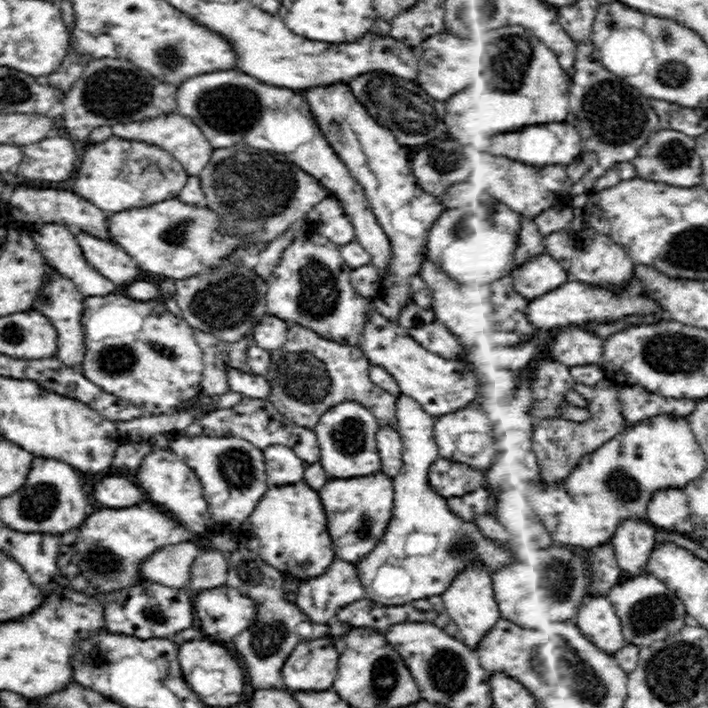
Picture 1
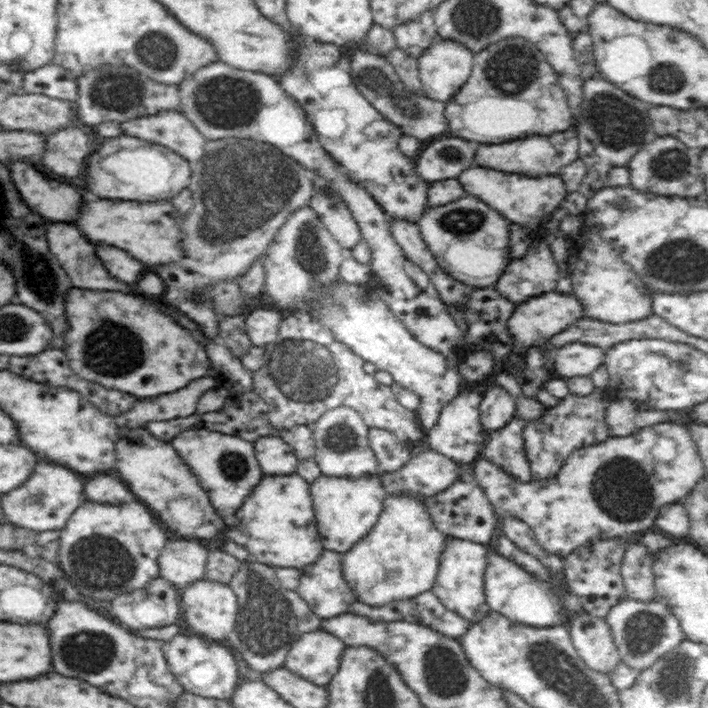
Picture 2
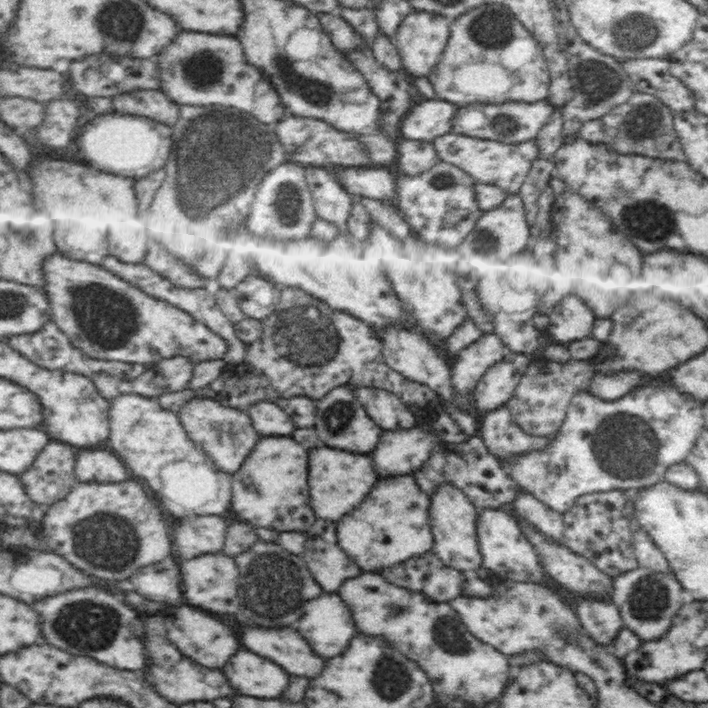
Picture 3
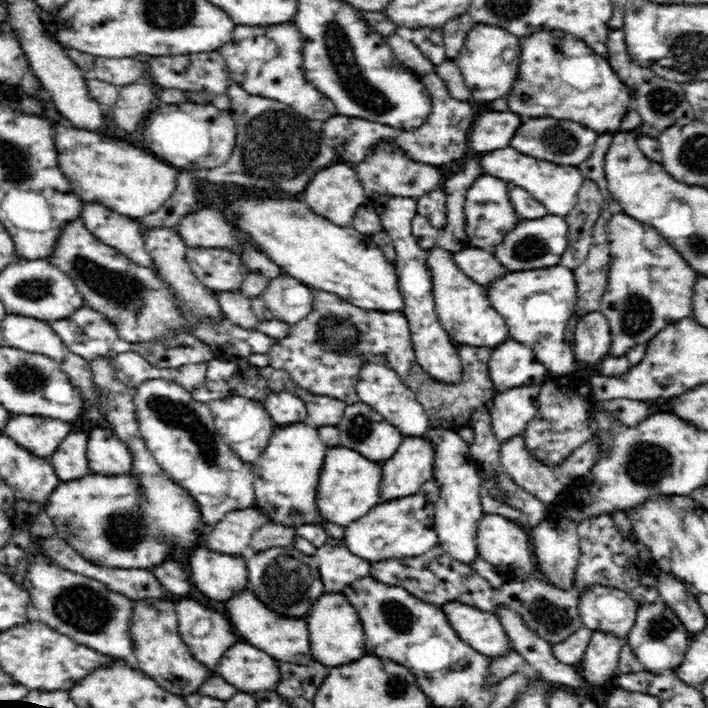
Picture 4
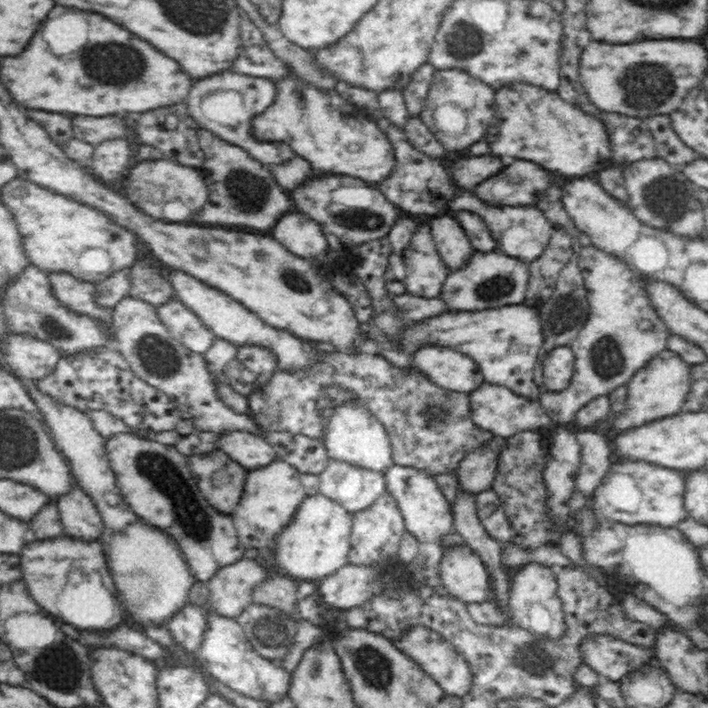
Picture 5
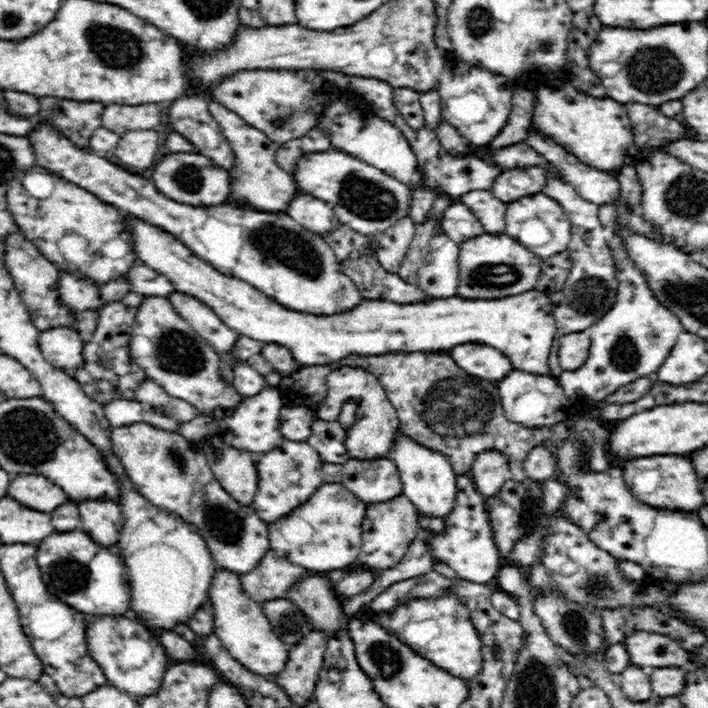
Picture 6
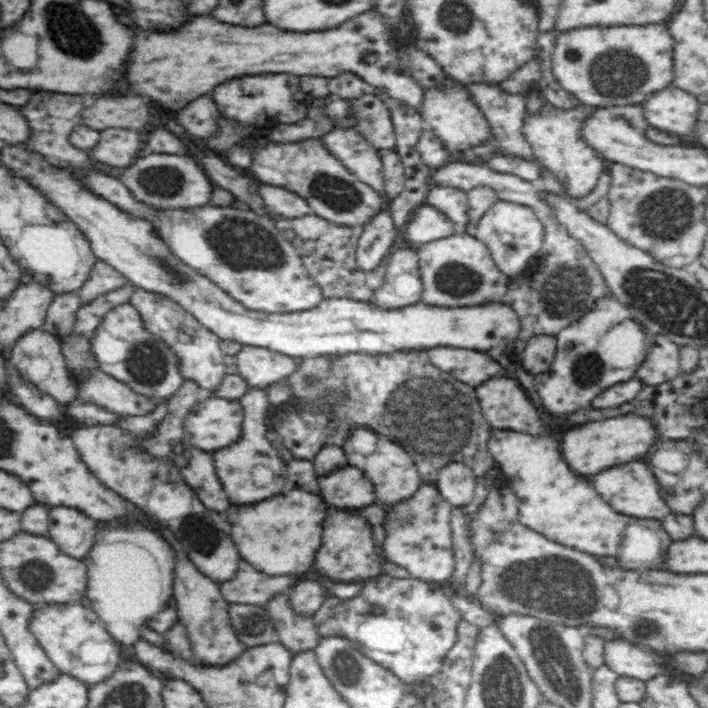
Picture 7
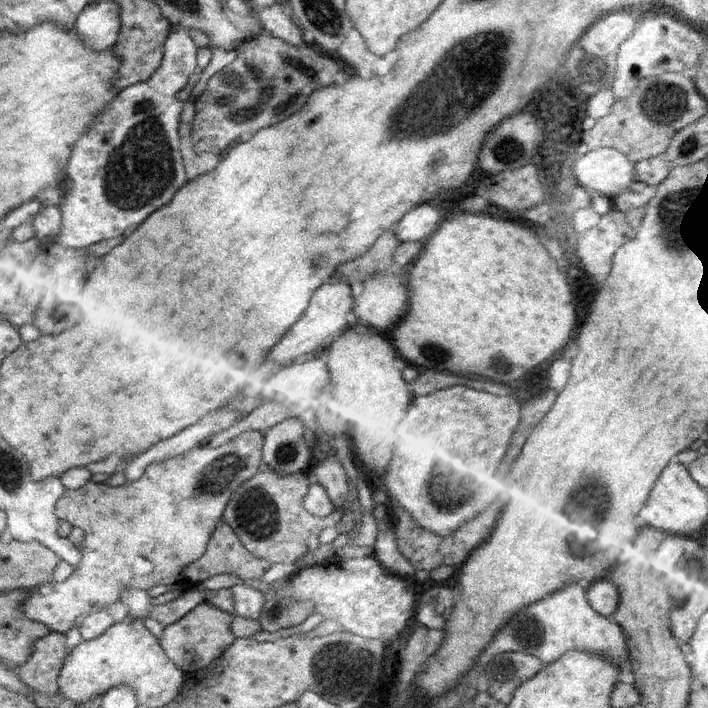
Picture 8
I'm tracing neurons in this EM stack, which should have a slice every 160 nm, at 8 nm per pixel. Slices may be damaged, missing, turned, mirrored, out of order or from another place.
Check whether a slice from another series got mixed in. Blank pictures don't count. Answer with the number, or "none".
8

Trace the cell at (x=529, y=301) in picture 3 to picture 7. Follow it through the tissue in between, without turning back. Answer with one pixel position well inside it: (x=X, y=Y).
(x=339, y=326)

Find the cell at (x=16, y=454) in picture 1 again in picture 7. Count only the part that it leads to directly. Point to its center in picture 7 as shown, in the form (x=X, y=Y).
(x=4, y=491)

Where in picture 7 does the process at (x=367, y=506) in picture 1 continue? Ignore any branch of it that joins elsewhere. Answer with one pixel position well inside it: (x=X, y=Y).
(x=281, y=537)

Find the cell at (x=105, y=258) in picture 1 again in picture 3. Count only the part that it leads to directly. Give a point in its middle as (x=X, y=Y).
(x=129, y=242)

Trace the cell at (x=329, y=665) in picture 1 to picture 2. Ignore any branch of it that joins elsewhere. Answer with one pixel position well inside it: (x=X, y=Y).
(x=317, y=656)

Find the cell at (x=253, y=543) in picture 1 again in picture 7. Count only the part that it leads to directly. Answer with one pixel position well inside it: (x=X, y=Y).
(x=252, y=470)

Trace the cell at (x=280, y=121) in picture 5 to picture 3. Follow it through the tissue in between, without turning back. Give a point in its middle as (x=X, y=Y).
(x=315, y=86)

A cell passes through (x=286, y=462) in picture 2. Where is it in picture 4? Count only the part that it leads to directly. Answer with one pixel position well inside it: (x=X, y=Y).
(x=284, y=408)

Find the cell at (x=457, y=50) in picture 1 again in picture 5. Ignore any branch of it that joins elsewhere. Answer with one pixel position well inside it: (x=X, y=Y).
(x=460, y=109)

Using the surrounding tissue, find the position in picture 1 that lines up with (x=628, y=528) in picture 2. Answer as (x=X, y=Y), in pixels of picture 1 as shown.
(x=627, y=521)

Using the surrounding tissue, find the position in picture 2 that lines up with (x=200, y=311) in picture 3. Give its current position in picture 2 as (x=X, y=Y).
(x=200, y=341)

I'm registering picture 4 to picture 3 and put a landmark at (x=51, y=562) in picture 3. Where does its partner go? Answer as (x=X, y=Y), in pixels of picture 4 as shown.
(x=68, y=544)

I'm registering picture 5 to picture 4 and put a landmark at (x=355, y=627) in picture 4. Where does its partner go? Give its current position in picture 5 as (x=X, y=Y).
(x=342, y=673)

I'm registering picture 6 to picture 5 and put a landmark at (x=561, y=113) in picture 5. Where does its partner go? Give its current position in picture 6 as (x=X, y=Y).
(x=580, y=99)

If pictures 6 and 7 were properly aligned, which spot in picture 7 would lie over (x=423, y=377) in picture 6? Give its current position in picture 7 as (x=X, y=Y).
(x=394, y=378)

